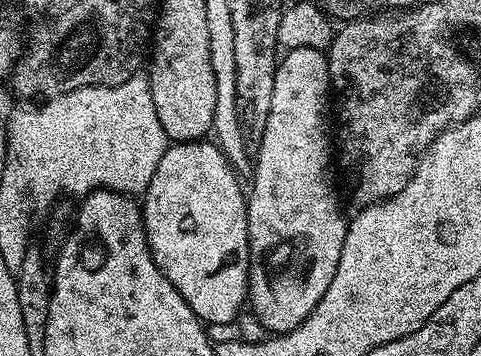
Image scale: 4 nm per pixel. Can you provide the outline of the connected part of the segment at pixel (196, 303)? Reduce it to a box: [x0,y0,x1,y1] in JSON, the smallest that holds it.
[141,141,252,324]

